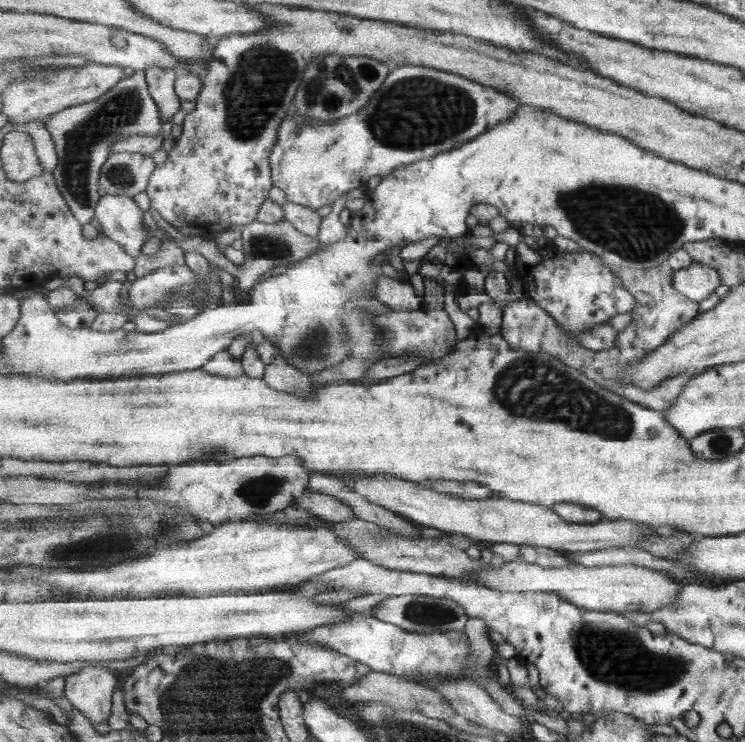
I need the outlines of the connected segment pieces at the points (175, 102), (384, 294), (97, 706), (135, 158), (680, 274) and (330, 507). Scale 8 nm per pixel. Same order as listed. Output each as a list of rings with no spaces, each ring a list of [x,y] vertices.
[[[152,67],[146,71],[146,81],[152,98],[161,110],[162,120],[173,118],[181,110],[181,98],[176,92],[180,72],[175,69]]]
[[[391,275],[378,278],[376,298],[394,310],[419,311],[423,309],[423,297],[417,296],[415,288],[400,277],[393,279]]]
[[[93,665],[66,677],[65,697],[93,724],[107,723],[112,715],[118,676],[110,668]]]
[[[111,153],[101,172],[100,187],[109,195],[132,197],[141,194],[147,190],[155,166],[150,155]]]
[[[694,262],[674,274],[674,287],[691,300],[707,300],[722,284],[720,272],[711,265]]]
[[[306,490],[299,498],[296,498],[295,505],[327,523],[345,523],[356,518],[352,506],[331,494]]]

